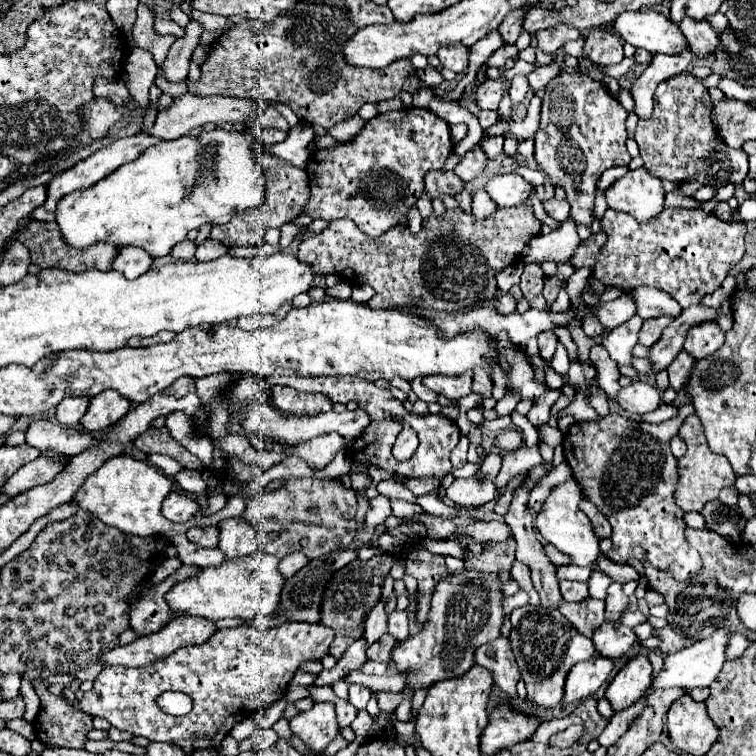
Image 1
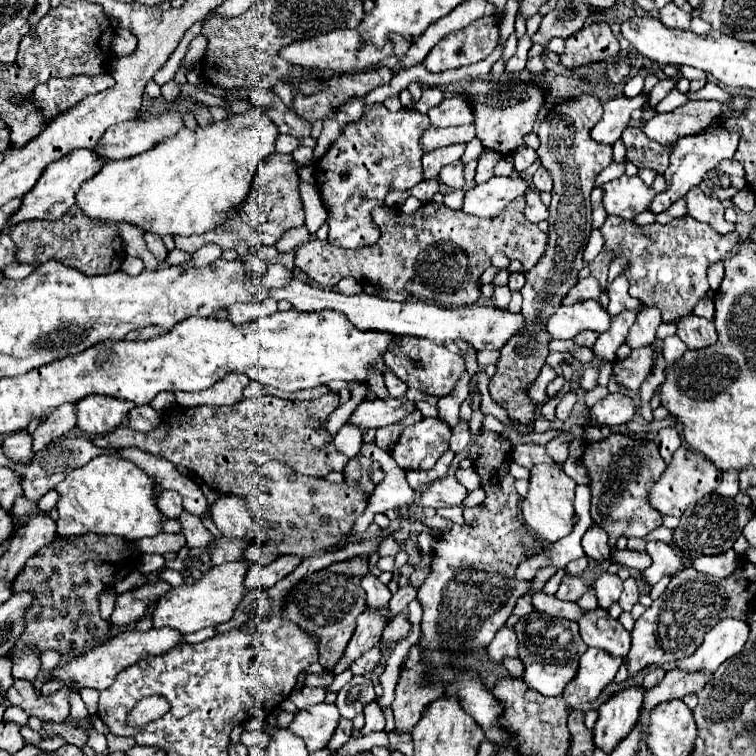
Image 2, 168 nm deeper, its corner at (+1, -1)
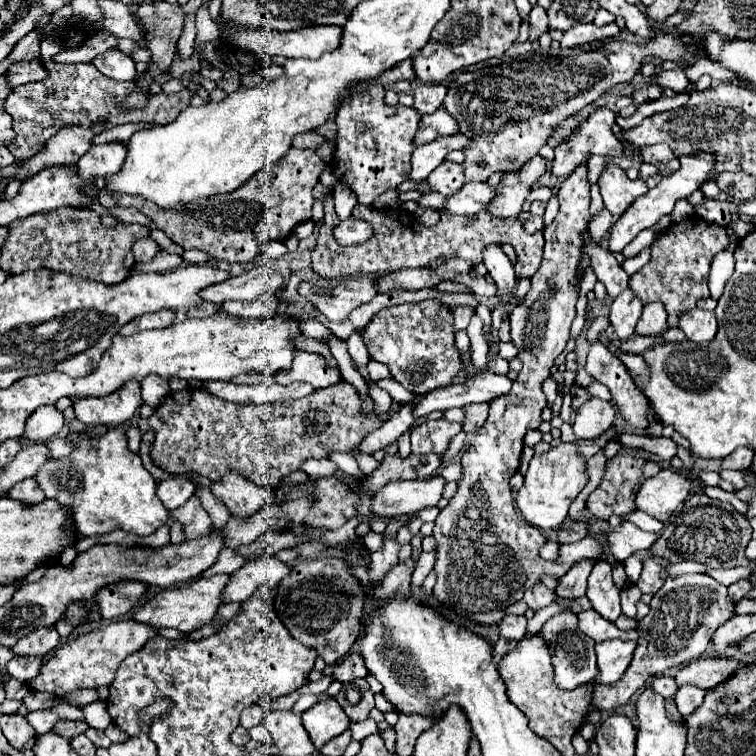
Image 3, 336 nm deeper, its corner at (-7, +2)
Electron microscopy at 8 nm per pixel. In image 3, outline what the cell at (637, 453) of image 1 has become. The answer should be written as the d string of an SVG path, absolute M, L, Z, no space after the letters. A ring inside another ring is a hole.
M620 453L612 459L608 459L606 463L606 473L604 473L604 479L602 483L590 493L588 501L586 501L586 511L594 517L594 519L602 519L606 521L608 517L616 515L616 517L622 517L630 511L634 511L634 495L638 491L638 487L654 477L658 471L662 469L660 463L654 463L654 461L648 461L644 457L636 457L636 455L630 455L630 453Z

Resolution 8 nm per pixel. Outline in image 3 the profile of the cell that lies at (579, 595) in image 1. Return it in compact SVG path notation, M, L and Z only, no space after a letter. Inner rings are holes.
M580 561L576 563L566 575L558 579L558 587L554 589L560 599L576 599L586 593L586 579L592 571L594 563L592 561Z

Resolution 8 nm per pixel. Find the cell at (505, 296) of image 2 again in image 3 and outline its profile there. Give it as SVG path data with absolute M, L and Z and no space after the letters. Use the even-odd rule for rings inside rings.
M500 245L486 247L482 263L486 265L490 277L494 279L494 283L498 287L498 297L502 299L504 295L508 295L516 285L516 275L514 275L514 267L512 267L510 259L506 257L506 253L502 251L502 247Z

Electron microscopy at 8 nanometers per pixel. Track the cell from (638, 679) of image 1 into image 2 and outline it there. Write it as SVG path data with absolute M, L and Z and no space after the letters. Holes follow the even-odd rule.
M630 686L616 694L612 694L600 708L598 708L598 722L594 726L594 742L598 748L612 752L622 738L638 722L640 706L642 706L642 686Z

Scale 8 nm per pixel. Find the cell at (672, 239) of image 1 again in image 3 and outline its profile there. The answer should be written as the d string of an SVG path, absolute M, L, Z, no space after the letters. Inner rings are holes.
M696 215L672 223L654 243L650 261L630 277L630 289L640 297L640 301L654 303L662 301L668 313L668 327L678 327L678 317L684 311L696 307L698 299L710 295L708 291L708 273L712 257L728 247L726 229L714 223L708 223Z

